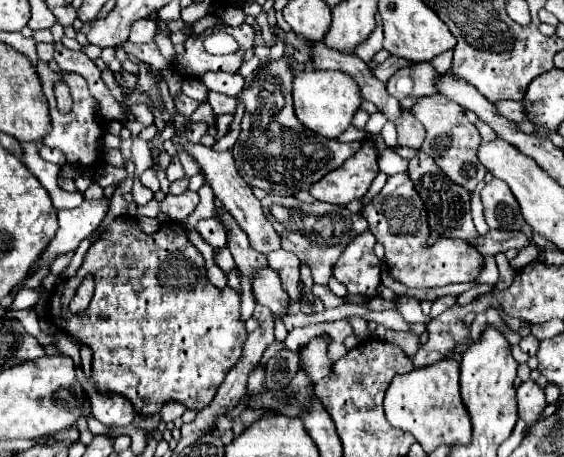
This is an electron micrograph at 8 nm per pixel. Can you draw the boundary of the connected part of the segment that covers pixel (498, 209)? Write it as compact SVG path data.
M494 178L482 188L480 196L484 204L484 218L490 228L500 228L500 230L522 228L524 218L520 214L520 206L506 182Z

